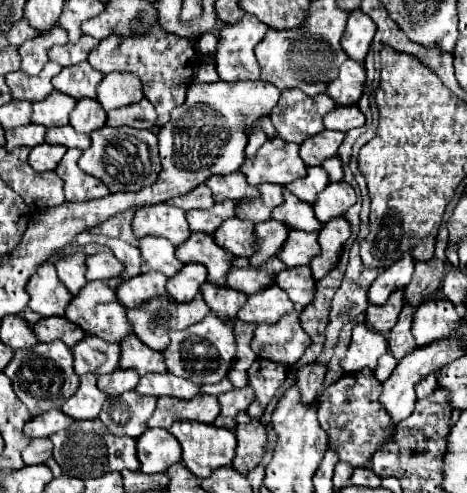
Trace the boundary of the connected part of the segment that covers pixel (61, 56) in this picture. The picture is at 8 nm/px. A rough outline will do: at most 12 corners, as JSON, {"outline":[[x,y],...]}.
{"outline":[[83,35],[77,43],[55,45],[49,59],[69,67],[87,59],[99,41]]}

